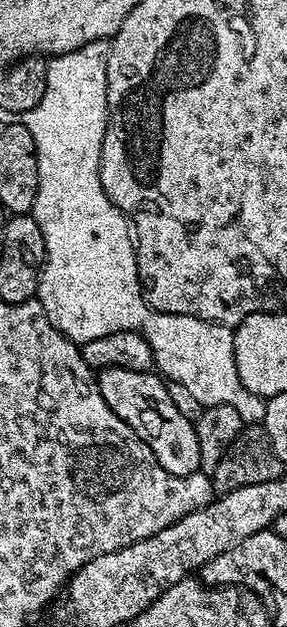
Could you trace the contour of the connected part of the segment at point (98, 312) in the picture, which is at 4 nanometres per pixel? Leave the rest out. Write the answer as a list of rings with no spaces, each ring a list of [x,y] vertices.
[[[103,39],[52,56],[45,64],[43,97],[35,109],[26,111],[23,116],[26,129],[31,132],[31,137],[35,137],[39,161],[39,185],[31,214],[45,242],[45,261],[41,264],[36,298],[43,305],[47,318],[78,345],[95,341],[95,337],[107,337],[107,333],[139,332],[153,346],[156,370],[169,383],[183,385],[183,389],[187,389],[187,393],[191,393],[202,408],[229,405],[235,413],[239,413],[242,424],[260,424],[265,418],[265,399],[251,393],[243,381],[239,381],[233,331],[228,326],[197,319],[193,315],[167,315],[163,311],[154,311],[143,294],[141,278],[137,275],[137,249],[131,224],[101,188],[101,174],[98,171],[105,121],[109,118],[108,60],[109,43]]]

